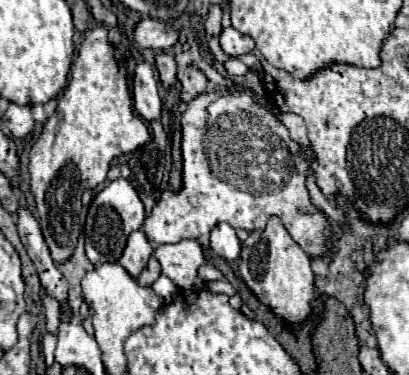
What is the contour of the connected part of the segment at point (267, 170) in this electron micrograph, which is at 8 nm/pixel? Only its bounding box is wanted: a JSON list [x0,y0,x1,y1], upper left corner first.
[143,93,331,255]

